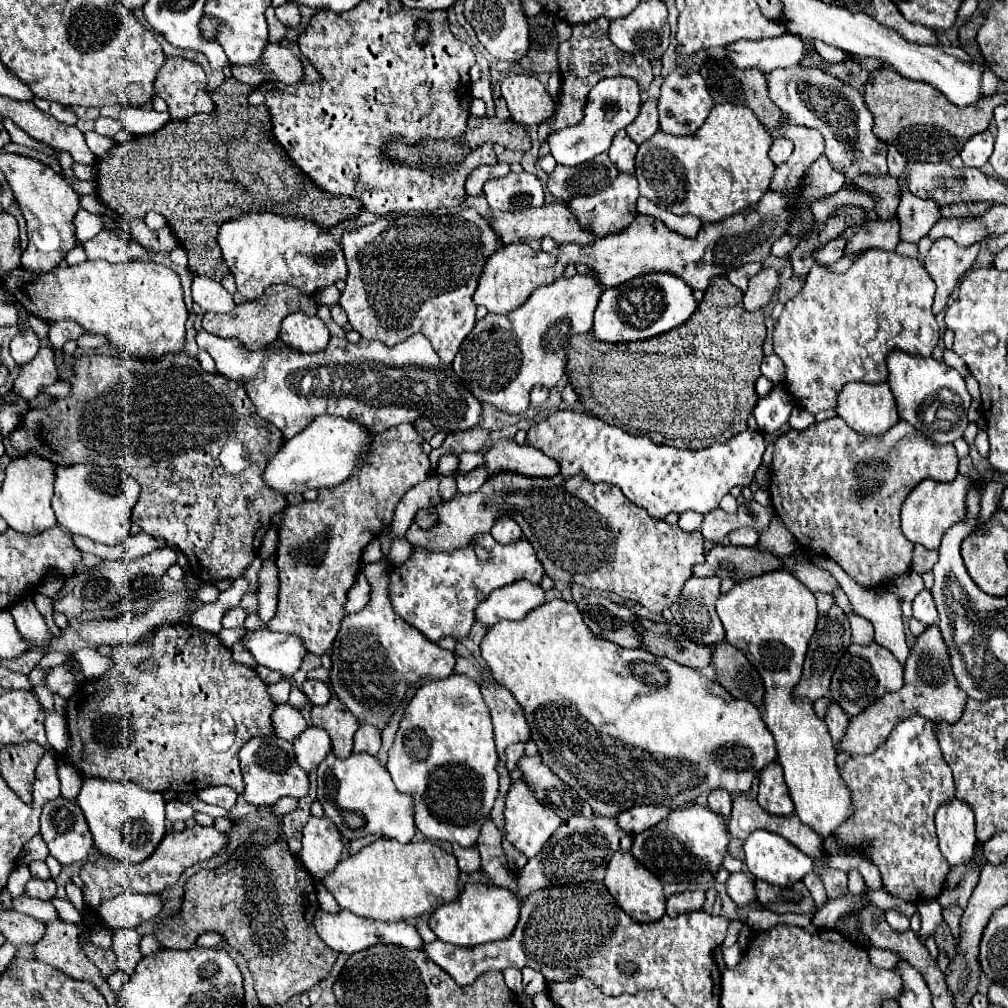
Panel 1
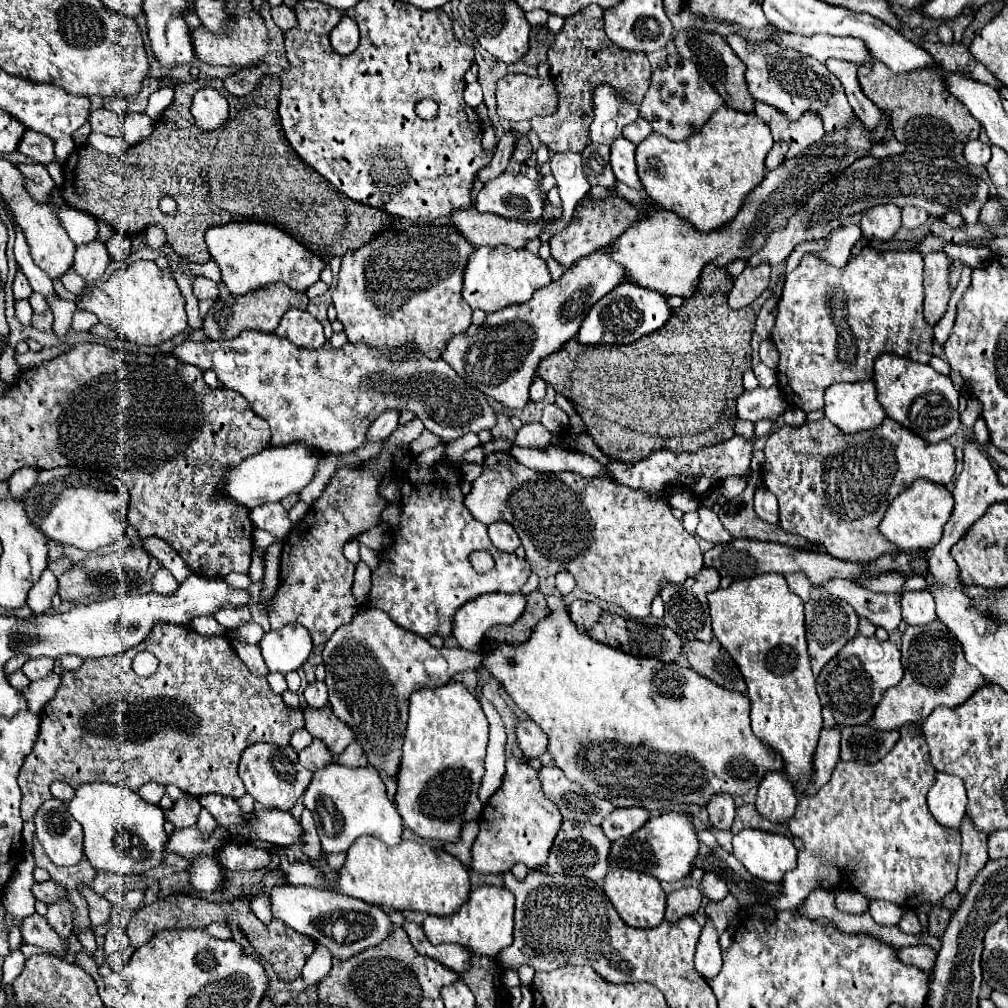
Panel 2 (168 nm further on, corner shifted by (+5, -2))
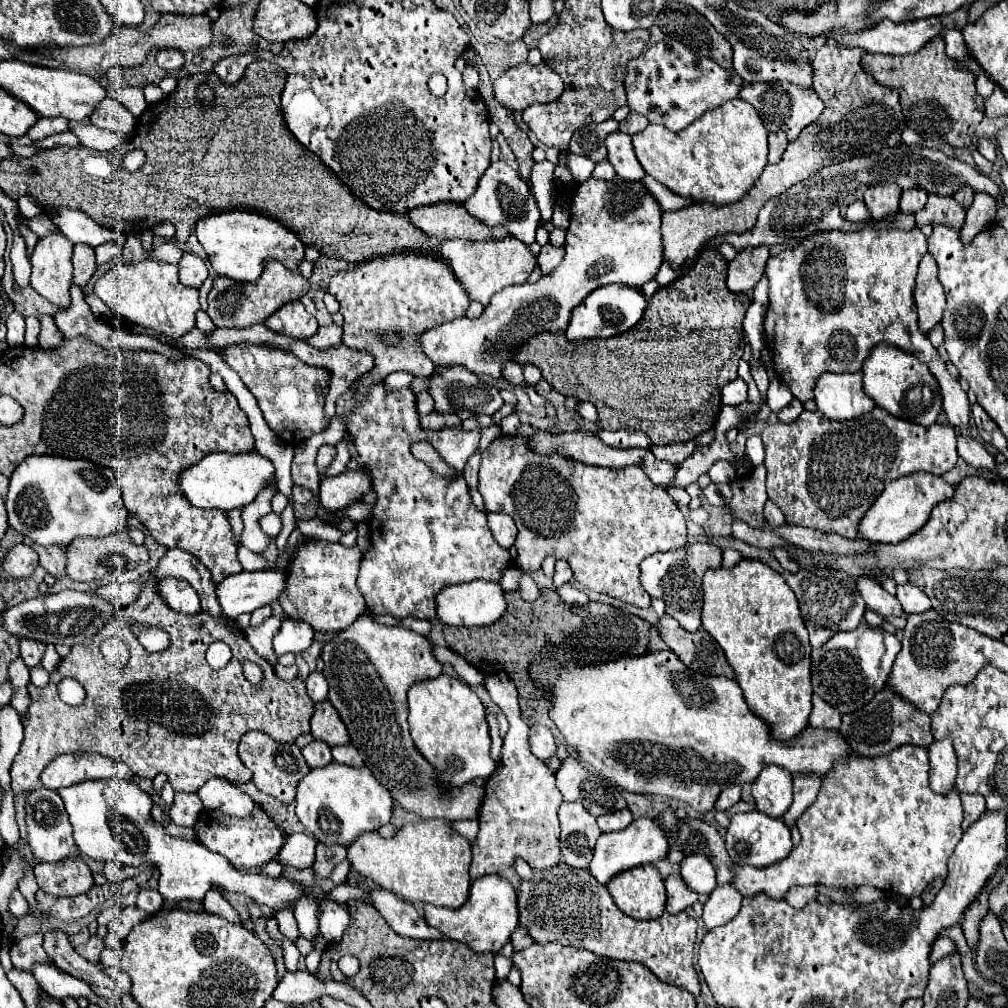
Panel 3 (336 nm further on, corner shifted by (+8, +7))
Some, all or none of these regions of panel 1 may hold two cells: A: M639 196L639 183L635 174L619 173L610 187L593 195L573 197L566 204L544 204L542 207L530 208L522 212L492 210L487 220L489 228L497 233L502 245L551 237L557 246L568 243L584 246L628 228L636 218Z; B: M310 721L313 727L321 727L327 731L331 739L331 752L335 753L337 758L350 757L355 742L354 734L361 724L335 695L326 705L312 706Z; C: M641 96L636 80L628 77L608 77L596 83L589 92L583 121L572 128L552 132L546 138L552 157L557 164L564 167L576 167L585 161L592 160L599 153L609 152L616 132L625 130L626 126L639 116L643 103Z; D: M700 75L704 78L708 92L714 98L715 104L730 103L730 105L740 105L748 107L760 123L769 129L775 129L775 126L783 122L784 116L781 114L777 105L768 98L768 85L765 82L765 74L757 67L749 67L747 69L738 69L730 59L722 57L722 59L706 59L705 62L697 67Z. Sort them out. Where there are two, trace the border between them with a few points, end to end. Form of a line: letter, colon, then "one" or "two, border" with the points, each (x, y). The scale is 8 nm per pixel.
A: two, border (566, 203), (576, 222), (595, 239)
B: one
C: one
D: one

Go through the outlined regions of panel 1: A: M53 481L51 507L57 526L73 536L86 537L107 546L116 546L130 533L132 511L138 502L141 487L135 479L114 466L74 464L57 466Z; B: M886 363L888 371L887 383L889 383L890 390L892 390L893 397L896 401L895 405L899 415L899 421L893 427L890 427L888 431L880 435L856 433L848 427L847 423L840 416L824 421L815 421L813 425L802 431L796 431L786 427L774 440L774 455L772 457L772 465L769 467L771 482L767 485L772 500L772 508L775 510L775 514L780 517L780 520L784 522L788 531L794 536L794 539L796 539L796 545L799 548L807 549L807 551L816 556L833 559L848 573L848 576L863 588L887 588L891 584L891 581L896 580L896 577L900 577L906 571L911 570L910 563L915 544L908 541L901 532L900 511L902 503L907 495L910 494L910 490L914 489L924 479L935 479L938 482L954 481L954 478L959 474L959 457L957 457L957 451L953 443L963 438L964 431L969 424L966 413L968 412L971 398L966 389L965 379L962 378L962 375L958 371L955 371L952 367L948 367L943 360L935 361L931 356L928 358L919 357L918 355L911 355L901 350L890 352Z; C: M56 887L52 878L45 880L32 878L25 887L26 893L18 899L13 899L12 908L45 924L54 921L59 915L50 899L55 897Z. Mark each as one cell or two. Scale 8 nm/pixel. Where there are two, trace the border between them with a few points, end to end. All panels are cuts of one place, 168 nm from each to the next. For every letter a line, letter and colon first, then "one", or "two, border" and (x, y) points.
A: one
B: two, border (899, 419), (905, 420), (935, 443), (943, 444), (950, 442), (952, 444)
C: two, border (24, 894), (37, 898), (49, 900)

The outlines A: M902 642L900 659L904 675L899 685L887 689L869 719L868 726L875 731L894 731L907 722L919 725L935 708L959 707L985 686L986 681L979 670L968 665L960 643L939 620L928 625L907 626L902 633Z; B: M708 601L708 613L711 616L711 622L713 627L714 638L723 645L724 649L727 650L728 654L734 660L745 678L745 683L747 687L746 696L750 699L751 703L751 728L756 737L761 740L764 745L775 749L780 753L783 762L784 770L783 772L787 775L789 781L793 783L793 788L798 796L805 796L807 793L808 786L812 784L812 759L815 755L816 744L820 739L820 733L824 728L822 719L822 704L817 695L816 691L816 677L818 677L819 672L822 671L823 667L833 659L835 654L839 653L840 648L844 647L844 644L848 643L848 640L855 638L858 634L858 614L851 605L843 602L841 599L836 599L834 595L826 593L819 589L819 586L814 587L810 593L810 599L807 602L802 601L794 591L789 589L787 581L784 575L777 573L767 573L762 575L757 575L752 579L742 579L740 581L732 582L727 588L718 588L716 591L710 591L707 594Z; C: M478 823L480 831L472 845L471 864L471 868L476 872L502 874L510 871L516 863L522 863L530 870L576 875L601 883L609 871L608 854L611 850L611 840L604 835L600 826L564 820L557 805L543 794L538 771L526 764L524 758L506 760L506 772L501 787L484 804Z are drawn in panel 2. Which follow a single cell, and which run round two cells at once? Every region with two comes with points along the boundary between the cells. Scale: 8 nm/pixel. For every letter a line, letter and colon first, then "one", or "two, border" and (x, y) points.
A: one
B: two, border (804, 602), (805, 642), (810, 668), (815, 678)
C: two, border (564, 820), (554, 836), (545, 862), (535, 869)

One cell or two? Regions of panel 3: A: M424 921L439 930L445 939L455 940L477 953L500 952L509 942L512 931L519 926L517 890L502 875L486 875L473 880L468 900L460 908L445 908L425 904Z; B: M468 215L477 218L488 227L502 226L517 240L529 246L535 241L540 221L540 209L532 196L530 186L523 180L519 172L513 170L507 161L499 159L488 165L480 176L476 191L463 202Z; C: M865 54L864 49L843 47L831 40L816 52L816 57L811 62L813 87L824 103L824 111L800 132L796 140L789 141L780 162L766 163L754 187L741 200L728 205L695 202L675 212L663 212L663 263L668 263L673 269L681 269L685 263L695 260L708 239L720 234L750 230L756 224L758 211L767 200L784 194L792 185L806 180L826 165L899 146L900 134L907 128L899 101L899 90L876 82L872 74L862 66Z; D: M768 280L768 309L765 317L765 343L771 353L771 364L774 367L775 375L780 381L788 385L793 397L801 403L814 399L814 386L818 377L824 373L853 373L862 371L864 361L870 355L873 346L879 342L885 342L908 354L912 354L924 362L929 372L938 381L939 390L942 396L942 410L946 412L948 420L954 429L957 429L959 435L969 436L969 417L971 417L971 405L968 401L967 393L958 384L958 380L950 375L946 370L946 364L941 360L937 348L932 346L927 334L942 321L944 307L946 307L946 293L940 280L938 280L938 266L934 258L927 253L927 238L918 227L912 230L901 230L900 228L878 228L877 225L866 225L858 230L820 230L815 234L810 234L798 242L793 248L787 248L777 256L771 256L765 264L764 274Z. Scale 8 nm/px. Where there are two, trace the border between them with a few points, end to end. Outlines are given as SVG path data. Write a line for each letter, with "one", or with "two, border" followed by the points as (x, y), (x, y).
A: one
B: one
C: one
D: two, border (926, 252), (919, 260), (914, 289), (912, 291), (917, 325), (926, 335)

